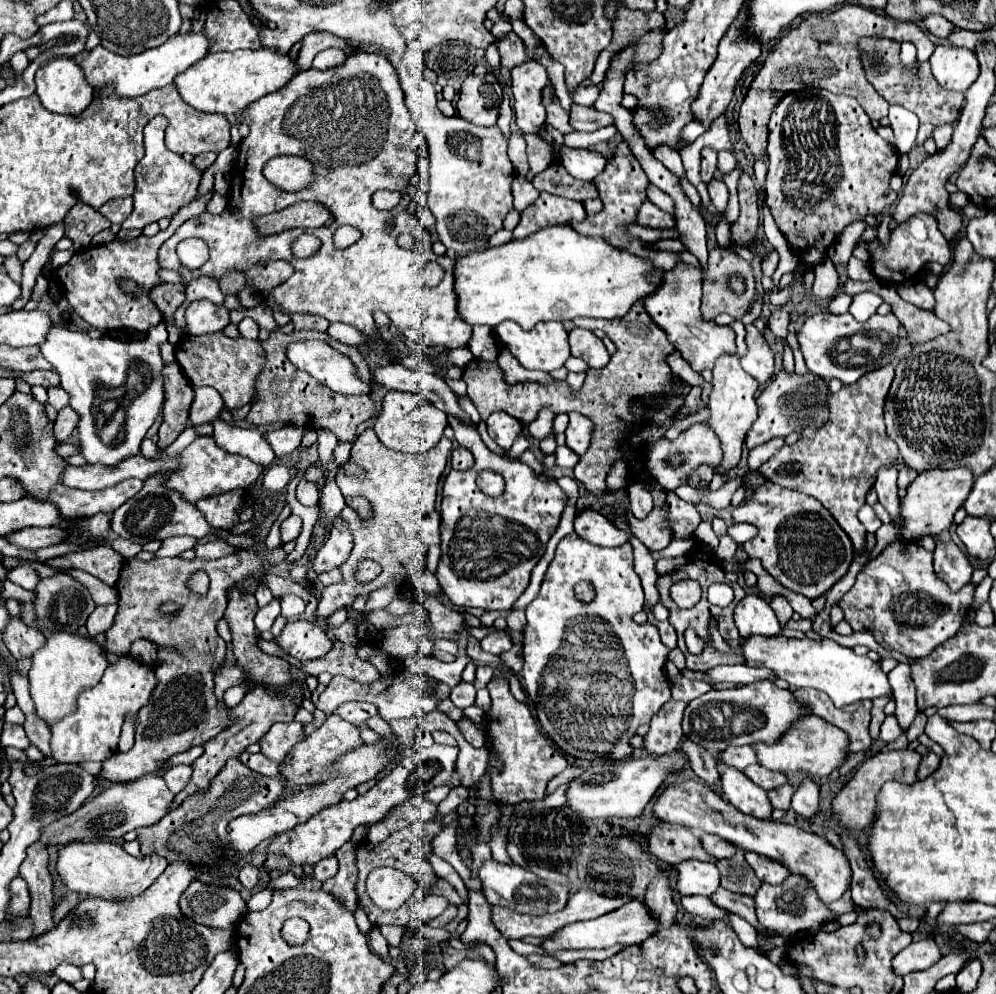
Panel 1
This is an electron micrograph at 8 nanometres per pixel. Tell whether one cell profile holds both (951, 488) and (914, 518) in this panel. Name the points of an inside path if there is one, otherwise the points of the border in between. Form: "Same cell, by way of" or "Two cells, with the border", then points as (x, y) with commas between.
Same cell, by way of (932, 501)

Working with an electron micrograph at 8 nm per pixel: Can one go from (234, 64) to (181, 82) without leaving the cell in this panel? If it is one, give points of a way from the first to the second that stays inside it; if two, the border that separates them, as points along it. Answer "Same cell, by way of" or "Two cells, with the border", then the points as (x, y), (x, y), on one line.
Same cell, by way of (219, 70)

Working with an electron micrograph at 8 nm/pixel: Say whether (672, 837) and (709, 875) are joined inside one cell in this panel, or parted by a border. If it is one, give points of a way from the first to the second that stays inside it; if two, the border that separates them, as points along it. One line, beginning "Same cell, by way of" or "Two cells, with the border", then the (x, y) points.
Two cells, with the border (672, 866), (673, 864), (681, 863), (683, 860), (690, 860), (691, 858), (715, 863)

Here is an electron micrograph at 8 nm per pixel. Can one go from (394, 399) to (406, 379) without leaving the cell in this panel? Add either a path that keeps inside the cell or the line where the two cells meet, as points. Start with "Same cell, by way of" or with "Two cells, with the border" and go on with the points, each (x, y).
Two cells, with the border (389, 390), (402, 390), (422, 394), (429, 402), (432, 402), (440, 411), (443, 411), (445, 414), (448, 414), (448, 416)

